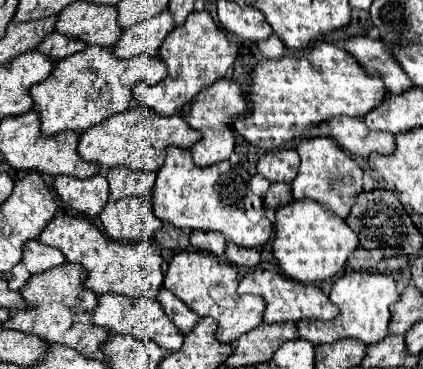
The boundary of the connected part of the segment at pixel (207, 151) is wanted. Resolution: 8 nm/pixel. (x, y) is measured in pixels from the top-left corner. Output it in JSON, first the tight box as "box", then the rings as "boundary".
{"box":[179,79,247,167],"boundary":[[[221,79],[221,81],[213,83],[211,87],[207,87],[205,91],[201,91],[191,103],[187,103],[179,111],[193,129],[203,133],[203,141],[199,141],[197,145],[191,147],[195,165],[209,167],[209,165],[215,165],[215,163],[231,157],[231,153],[235,149],[235,135],[233,135],[231,125],[237,115],[245,113],[245,99],[247,99],[247,95],[239,83],[235,83],[233,79]]]}

